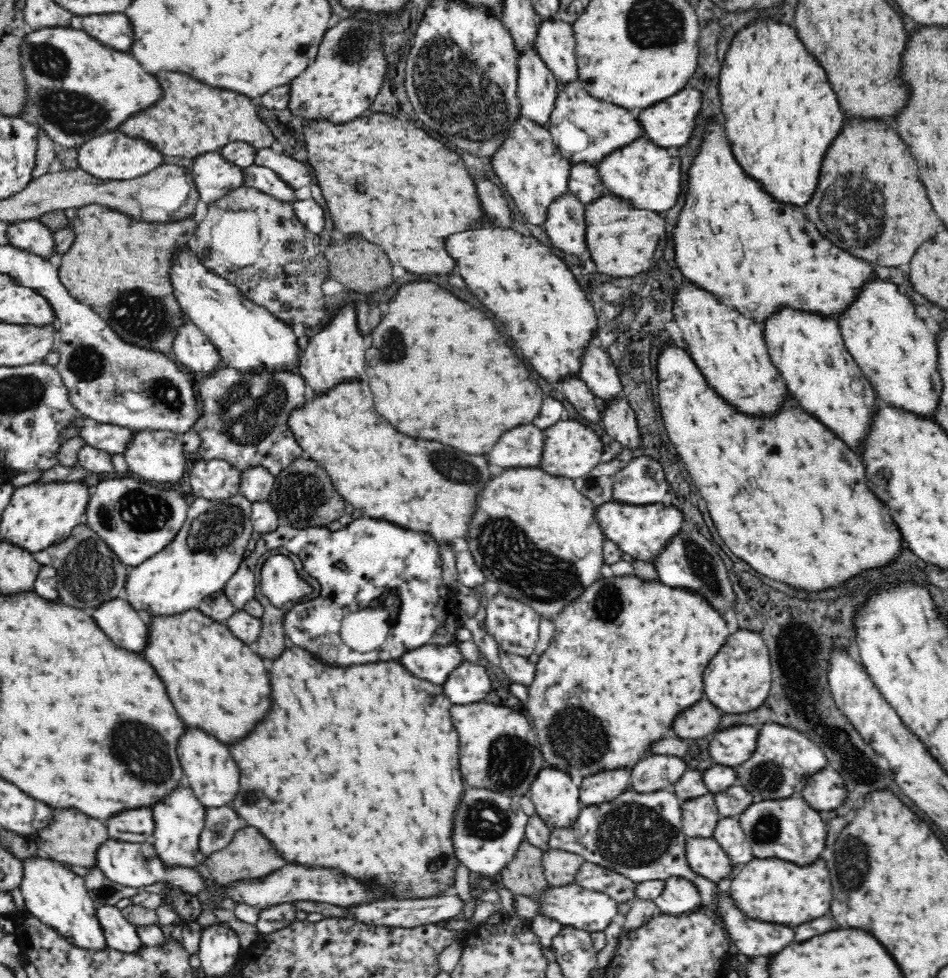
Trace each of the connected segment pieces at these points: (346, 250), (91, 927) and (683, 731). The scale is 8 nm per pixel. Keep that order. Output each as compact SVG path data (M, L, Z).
M360 236L335 237L325 255L332 262L331 276L346 289L355 290L362 299L378 292L380 288L388 288L395 281L388 253L380 245L372 244Z
M40 856L24 860L24 882L20 886L25 900L25 909L33 917L39 918L47 927L50 927L66 939L70 945L87 951L100 952L108 950L106 935L97 917L98 906L81 876L76 875L64 864L42 859Z
M700 700L694 708L688 708L674 722L674 732L680 738L700 740L720 728L720 710L710 700Z

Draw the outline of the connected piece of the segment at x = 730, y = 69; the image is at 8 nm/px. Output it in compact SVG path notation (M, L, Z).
M764 16L762 20L754 18L734 34L728 50L724 52L719 74L721 110L734 156L738 156L738 162L746 172L750 172L756 180L762 180L764 188L770 194L776 194L778 200L804 207L816 188L822 156L844 122L840 102L824 68L808 54L792 26L772 16Z

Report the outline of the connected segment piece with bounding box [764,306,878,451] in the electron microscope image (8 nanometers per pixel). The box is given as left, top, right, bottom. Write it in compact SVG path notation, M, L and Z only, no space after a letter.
M784 306L764 320L764 336L769 355L788 392L857 451L858 442L868 428L870 412L876 408L874 398L878 398L871 382L848 352L834 314Z

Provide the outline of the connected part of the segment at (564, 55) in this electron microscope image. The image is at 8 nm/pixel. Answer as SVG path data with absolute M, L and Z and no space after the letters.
M556 16L542 17L533 46L557 80L566 82L577 78L572 23L560 20Z

